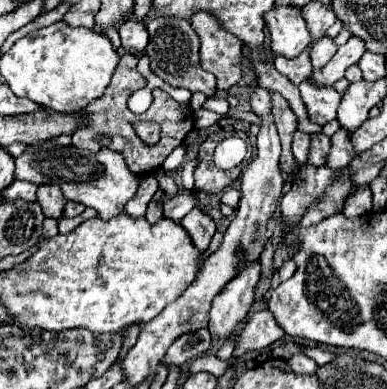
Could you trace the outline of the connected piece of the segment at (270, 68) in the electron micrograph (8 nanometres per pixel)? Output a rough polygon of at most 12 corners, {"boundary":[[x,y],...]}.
{"boundary":[[251,60],[257,82],[279,92],[293,114],[297,128],[319,134],[321,126],[307,116],[299,88],[295,88],[273,62]]}

